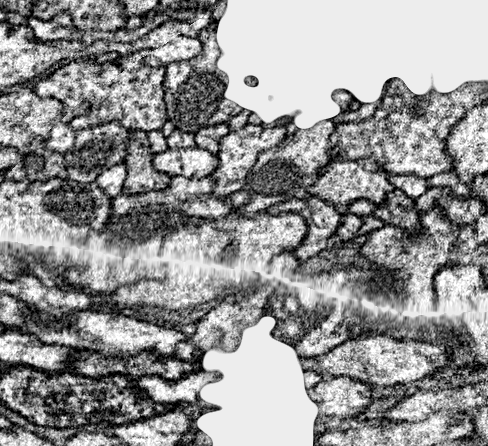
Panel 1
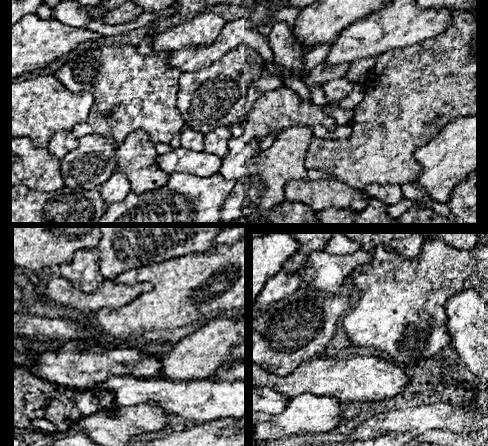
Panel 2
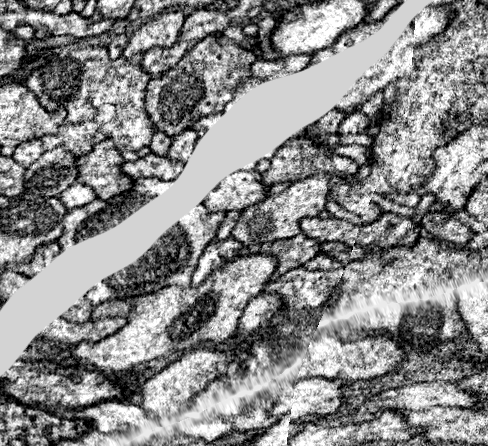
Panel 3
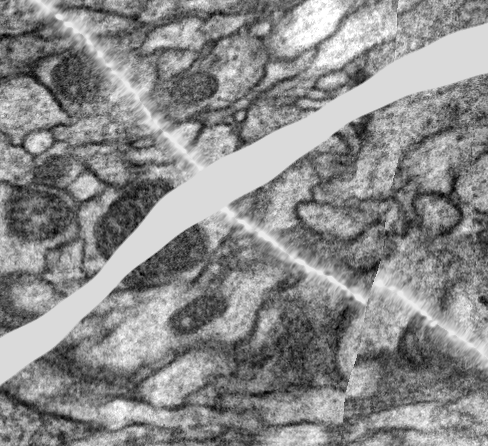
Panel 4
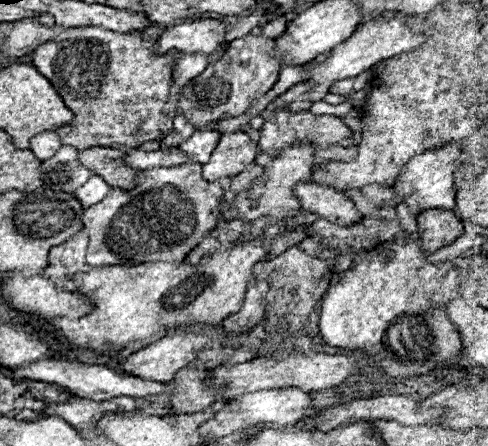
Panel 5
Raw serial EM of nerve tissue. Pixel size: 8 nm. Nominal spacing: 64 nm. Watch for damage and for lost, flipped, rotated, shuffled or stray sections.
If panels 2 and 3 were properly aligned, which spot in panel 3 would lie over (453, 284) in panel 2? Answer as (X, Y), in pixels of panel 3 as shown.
(451, 278)

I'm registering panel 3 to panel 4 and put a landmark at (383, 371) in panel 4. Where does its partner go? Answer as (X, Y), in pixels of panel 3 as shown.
(382, 352)

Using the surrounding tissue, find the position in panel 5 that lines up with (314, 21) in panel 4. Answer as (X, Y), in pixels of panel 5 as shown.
(328, 25)

